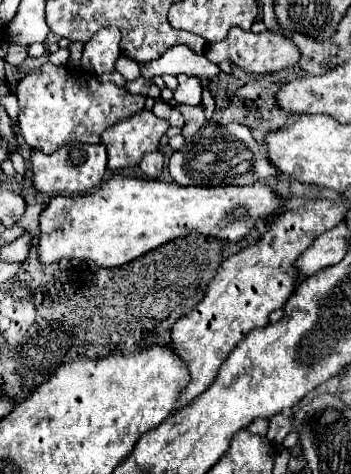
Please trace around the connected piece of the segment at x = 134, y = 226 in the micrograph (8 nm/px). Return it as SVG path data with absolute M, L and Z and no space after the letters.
M113 176L93 194L83 196L53 196L49 206L39 216L39 242L37 242L37 258L39 264L55 264L59 260L91 260L99 268L115 268L143 256L145 252L187 236L191 230L199 230L205 236L215 236L225 242L241 240L257 222L257 218L265 218L275 212L283 202L277 194L265 184L253 184L245 188L237 186L219 186L219 188L203 188L203 186L179 186L161 180L149 178L131 178L131 176Z

